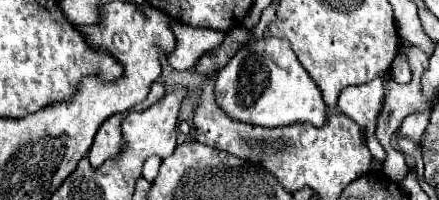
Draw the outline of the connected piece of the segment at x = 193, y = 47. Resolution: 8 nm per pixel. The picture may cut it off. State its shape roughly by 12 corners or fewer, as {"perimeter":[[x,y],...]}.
{"perimeter":[[172,20],[176,46],[166,54],[178,71],[222,44],[224,32]]}

